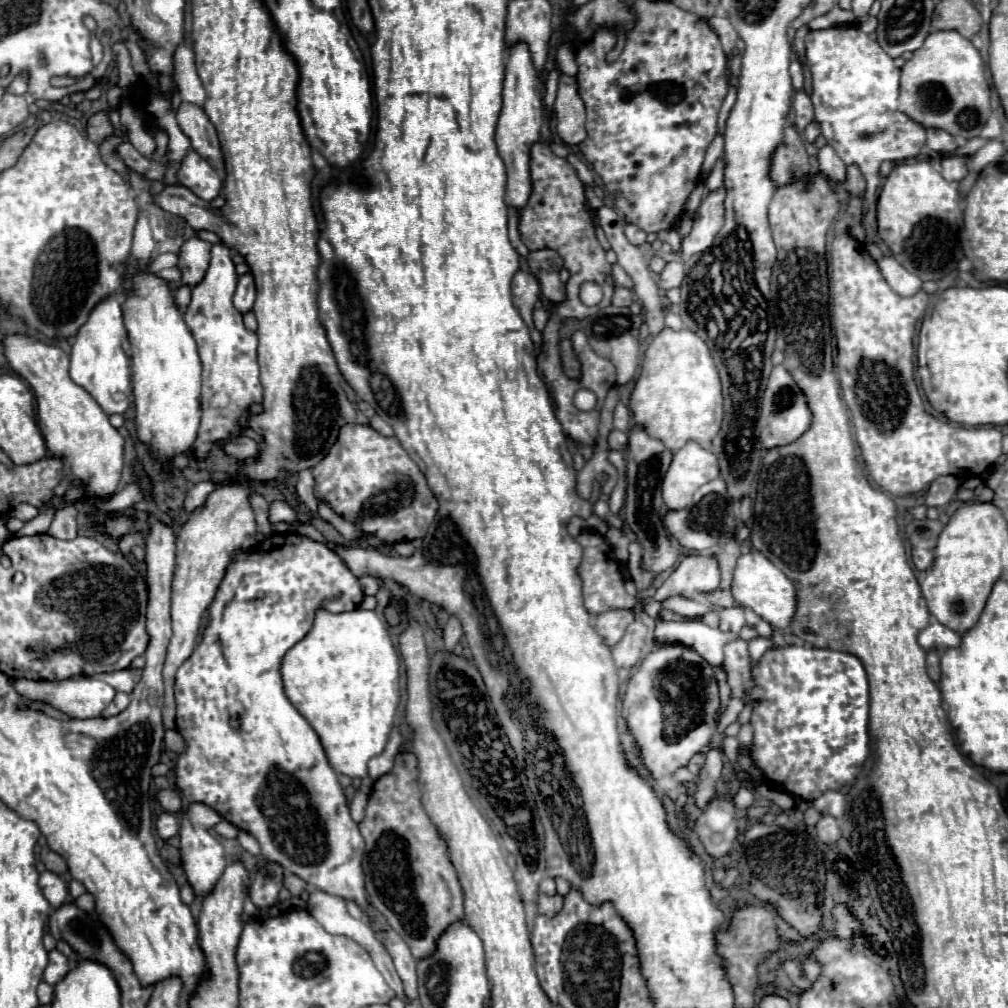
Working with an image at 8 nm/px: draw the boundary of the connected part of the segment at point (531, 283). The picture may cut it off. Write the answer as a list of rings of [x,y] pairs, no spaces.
[[[517,272],[515,278],[513,278],[513,302],[515,302],[521,318],[527,322],[533,342],[541,344],[541,332],[537,332],[533,322],[531,322],[533,306],[535,306],[537,300],[539,300],[539,282],[537,282],[537,278],[533,274],[527,274],[527,272]]]

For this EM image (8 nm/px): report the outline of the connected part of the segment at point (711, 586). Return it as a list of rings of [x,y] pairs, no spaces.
[[[689,554],[655,590],[655,600],[663,602],[671,596],[693,598],[695,594],[715,592],[721,580],[719,562],[711,554]]]

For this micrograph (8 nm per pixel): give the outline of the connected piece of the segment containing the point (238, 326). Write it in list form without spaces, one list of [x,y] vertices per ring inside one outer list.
[[[215,244],[211,250],[209,270],[193,288],[193,298],[185,310],[185,322],[195,336],[203,364],[203,416],[197,440],[193,444],[193,454],[197,460],[205,460],[215,442],[229,440],[235,434],[237,422],[249,406],[263,402],[257,364],[257,334],[243,326],[243,316],[233,306],[235,286],[237,272],[229,248]]]

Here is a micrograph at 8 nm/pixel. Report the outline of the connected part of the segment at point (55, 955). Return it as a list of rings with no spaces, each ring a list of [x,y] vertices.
[[[51,950],[51,952],[49,952],[49,964],[47,964],[47,968],[45,968],[43,980],[53,986],[53,984],[57,984],[67,972],[69,972],[67,958],[65,958],[59,950]]]

